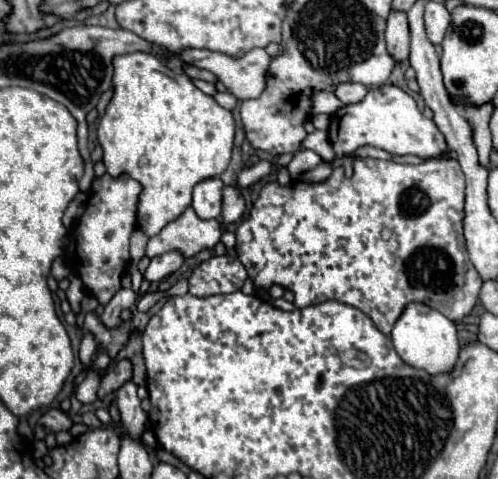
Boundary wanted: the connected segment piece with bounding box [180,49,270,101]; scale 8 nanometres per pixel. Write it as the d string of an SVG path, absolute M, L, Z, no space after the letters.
M188 49L180 55L180 61L212 71L226 85L226 89L232 95L236 95L240 101L256 99L266 89L266 79L270 77L270 57L264 49L252 49L250 53L246 53L240 59L232 59L224 53L216 53L216 51L208 51L208 49Z

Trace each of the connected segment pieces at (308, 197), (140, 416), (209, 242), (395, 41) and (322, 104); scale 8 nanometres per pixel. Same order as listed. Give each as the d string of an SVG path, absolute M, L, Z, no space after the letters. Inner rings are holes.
M356 159L350 177L342 167L336 167L322 183L294 181L288 187L280 187L276 181L266 183L248 217L236 229L236 255L256 289L282 285L294 293L294 307L330 299L348 303L370 315L376 327L390 335L406 303L418 301L418 297L452 321L462 321L474 309L482 279L468 261L462 219L464 175L456 159L434 159L418 165Z
M128 381L124 383L118 391L116 391L116 399L118 399L118 409L120 409L120 415L122 415L122 423L126 427L126 431L140 439L142 433L146 431L146 421L148 421L148 415L142 411L140 407L140 399L138 399L138 393L136 393L136 383L134 381Z
M188 207L180 217L170 221L158 235L150 237L146 255L152 259L156 255L178 249L182 255L192 257L204 249L212 249L220 241L222 229L216 219L200 219L192 207Z
M390 11L388 23L386 23L386 45L388 53L396 61L408 59L408 45L410 45L410 33L408 33L408 19L404 11Z
M318 91L318 93L314 93L310 115L312 117L320 115L320 113L328 113L330 115L330 113L334 113L340 107L342 107L342 103L340 103L340 99L334 93L330 93L330 91Z

